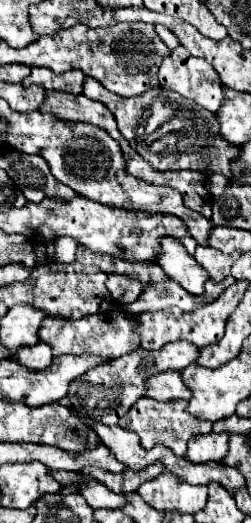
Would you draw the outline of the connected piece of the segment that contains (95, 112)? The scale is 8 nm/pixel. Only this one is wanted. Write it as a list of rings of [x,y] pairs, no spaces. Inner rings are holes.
[[[46,91],[46,99],[40,107],[42,113],[52,113],[60,119],[68,121],[82,121],[100,127],[100,119],[108,115],[108,107],[88,99],[86,95],[72,95],[64,91]]]

